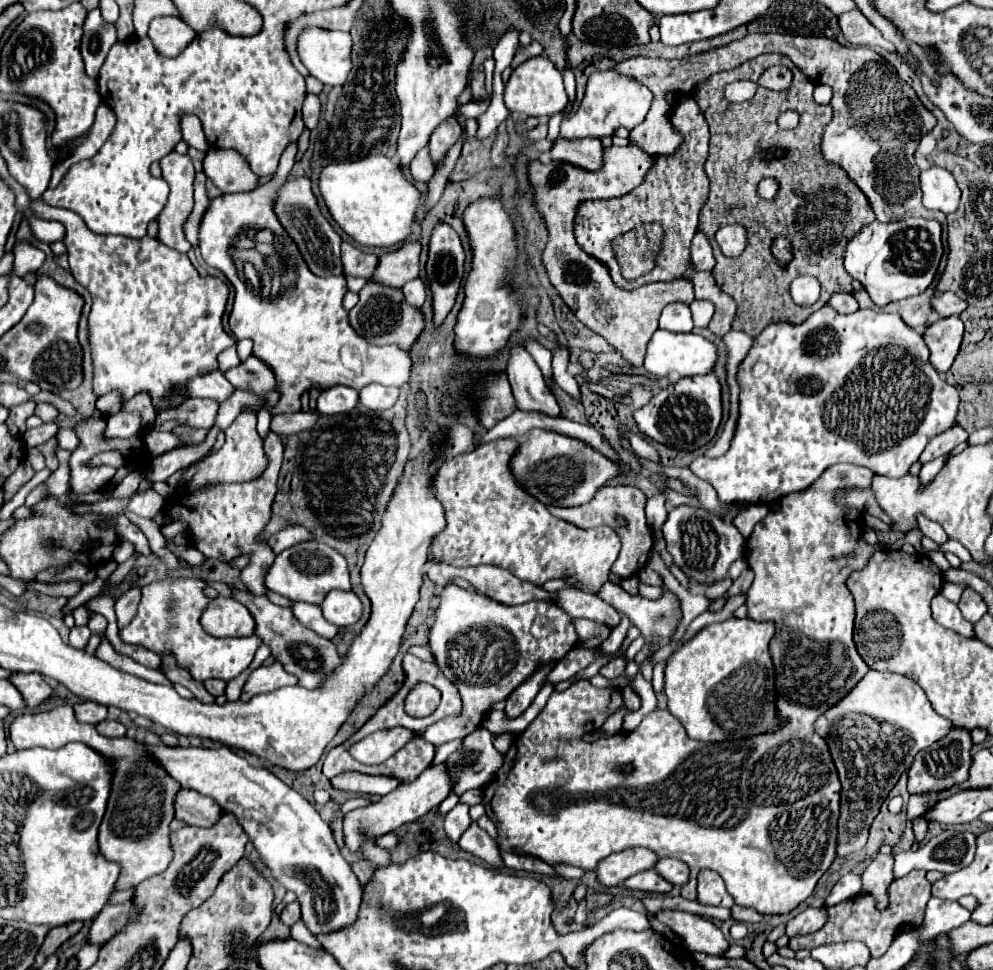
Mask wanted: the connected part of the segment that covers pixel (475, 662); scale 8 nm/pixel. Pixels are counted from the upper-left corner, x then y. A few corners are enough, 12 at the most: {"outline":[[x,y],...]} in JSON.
{"outline":[[449,584],[429,650],[461,714],[353,744],[381,764],[413,738],[463,740],[577,636],[555,604]]}

